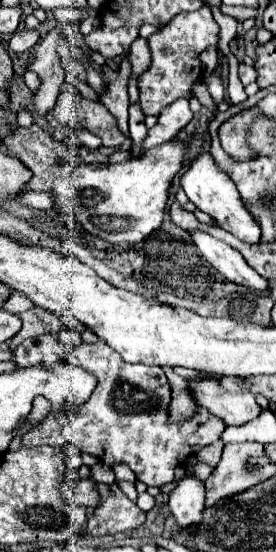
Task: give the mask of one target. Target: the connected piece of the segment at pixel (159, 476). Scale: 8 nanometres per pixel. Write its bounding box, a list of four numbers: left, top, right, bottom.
[24,340,226,486]

